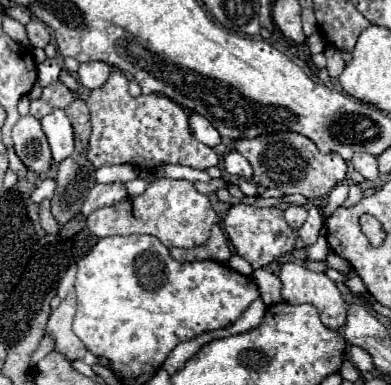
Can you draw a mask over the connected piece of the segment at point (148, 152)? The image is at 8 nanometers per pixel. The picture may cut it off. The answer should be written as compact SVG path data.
M114 70L106 84L102 88L96 88L86 98L88 110L90 110L90 122L92 122L92 136L90 136L90 148L88 148L88 160L94 164L94 168L108 166L108 164L132 164L136 168L158 168L162 164L182 164L196 170L206 170L210 166L218 164L218 156L214 148L198 142L188 126L188 114L182 110L176 102L172 102L166 96L138 96L132 98L128 94L128 78Z

